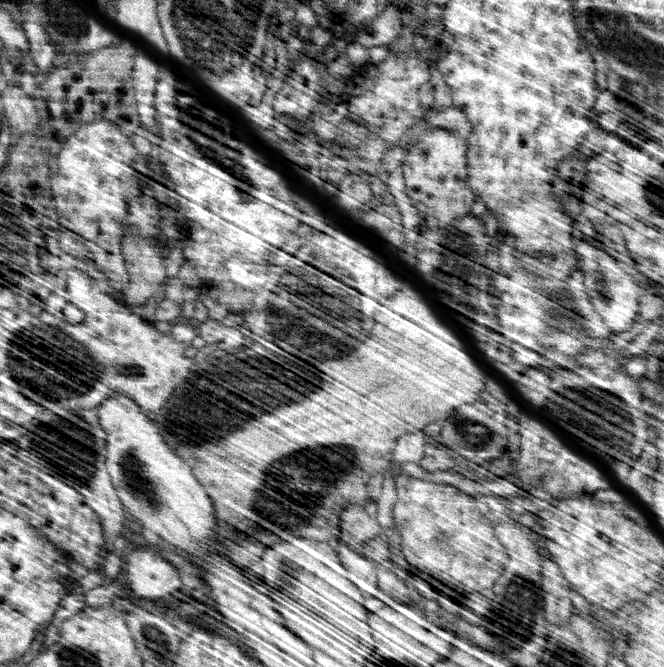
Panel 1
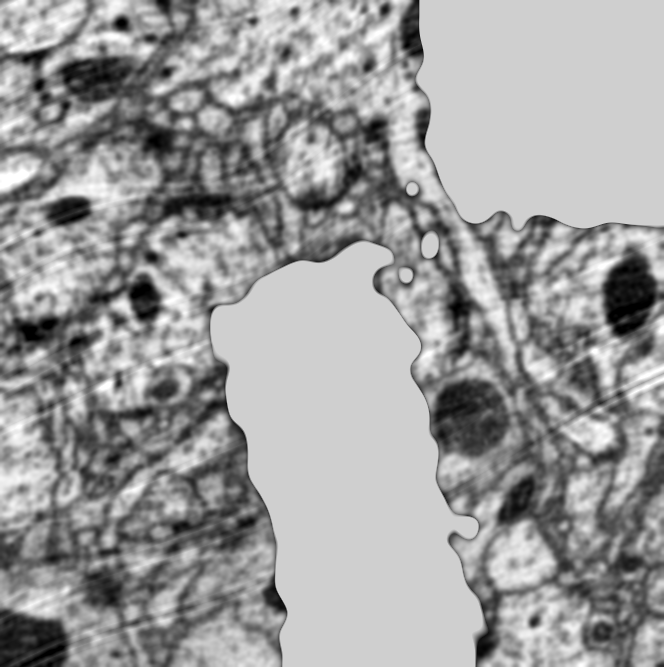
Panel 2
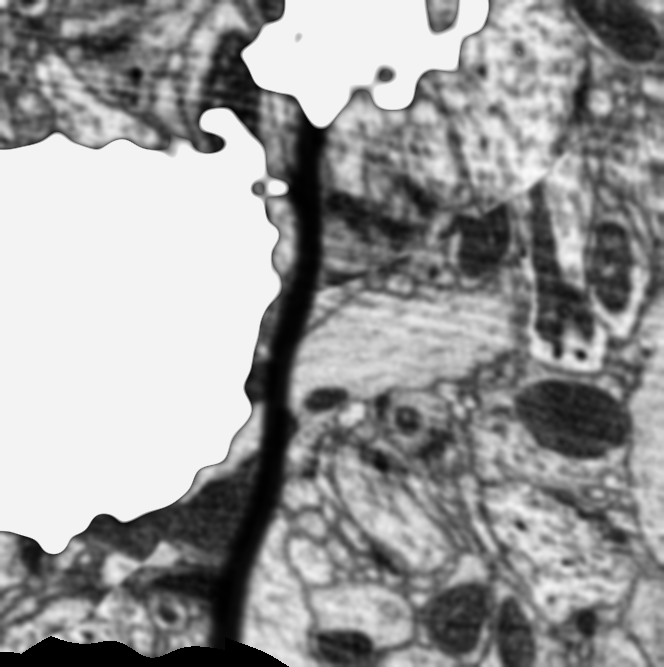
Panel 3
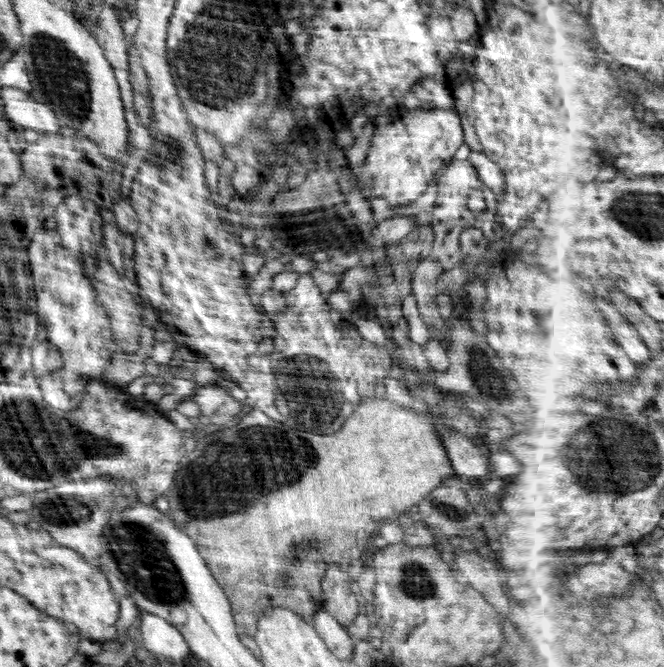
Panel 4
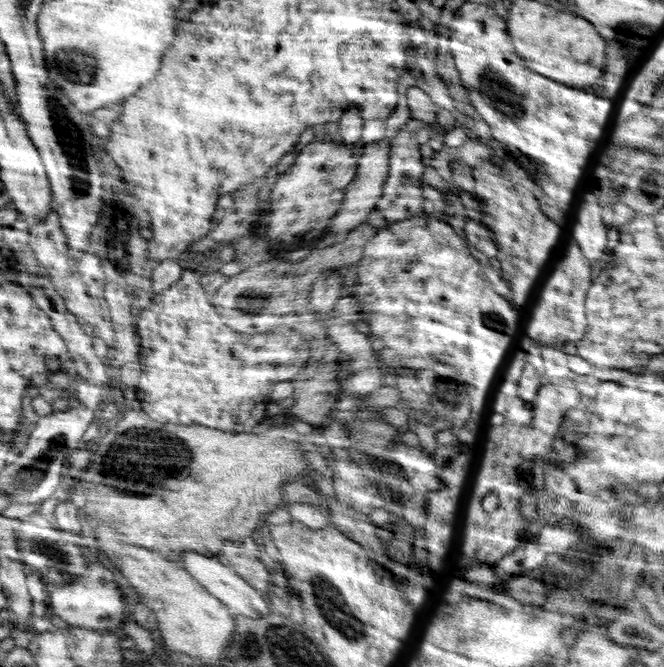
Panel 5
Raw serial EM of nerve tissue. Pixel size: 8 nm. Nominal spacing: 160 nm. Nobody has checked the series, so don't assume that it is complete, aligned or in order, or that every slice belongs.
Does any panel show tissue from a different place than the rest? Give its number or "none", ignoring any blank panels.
none

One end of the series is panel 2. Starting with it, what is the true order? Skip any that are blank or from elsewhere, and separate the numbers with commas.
2, 5, 4, 1, 3

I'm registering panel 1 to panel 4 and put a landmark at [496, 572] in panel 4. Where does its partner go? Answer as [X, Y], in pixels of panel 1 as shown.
[510, 500]

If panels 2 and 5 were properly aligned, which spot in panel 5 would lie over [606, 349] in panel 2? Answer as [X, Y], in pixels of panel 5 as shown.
[1, 409]

